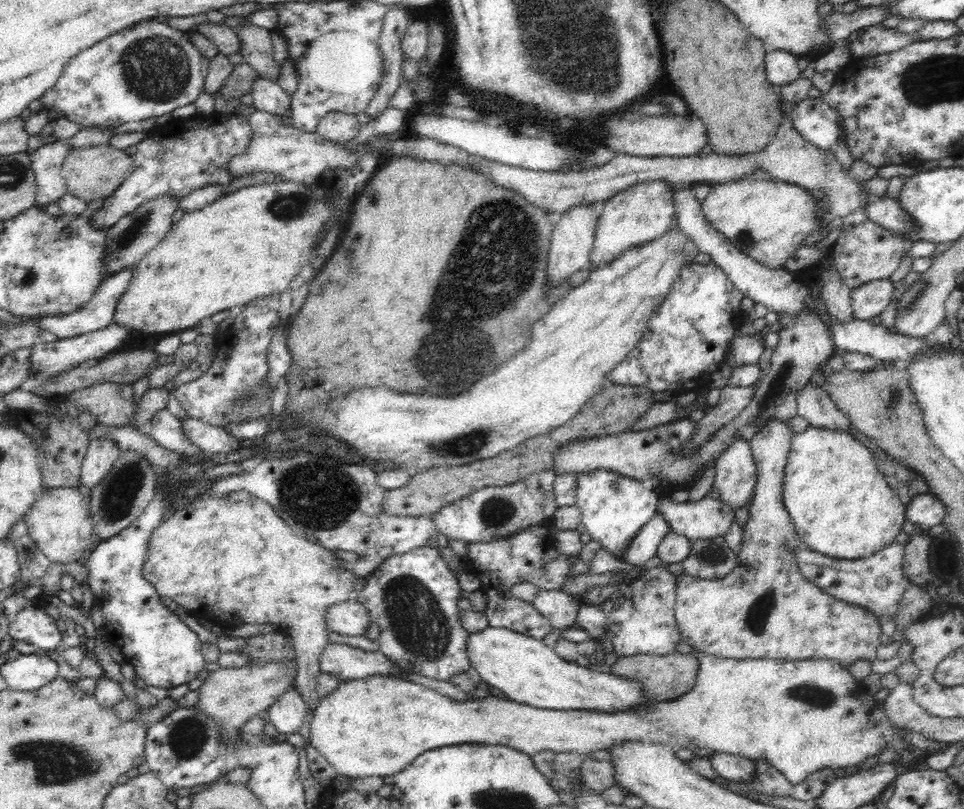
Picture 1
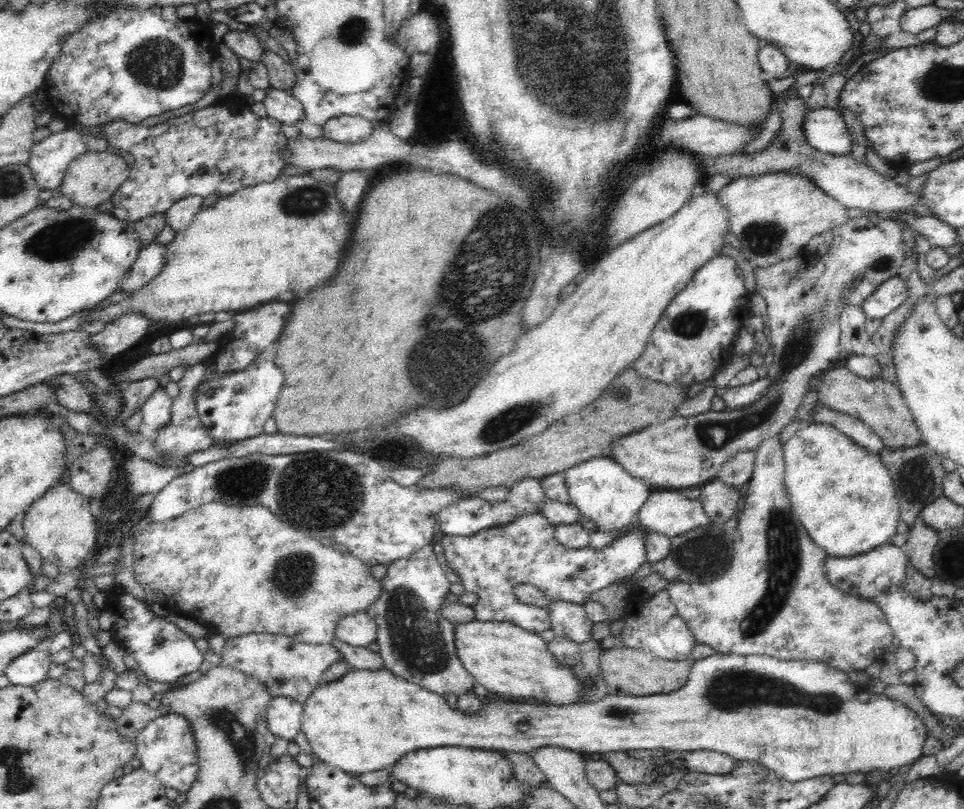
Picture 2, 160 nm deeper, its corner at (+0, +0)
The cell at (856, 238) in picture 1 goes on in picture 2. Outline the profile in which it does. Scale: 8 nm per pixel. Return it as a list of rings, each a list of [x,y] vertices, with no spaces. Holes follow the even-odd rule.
[[[874,213],[852,218],[849,220],[849,222],[846,222],[846,224],[836,228],[833,233],[834,241],[830,246],[830,250],[828,250],[826,254],[813,255],[812,253],[805,251],[798,257],[792,257],[788,260],[781,260],[780,262],[777,262],[777,264],[768,266],[768,268],[756,267],[754,269],[754,275],[756,277],[755,292],[760,294],[760,296],[762,296],[762,298],[764,298],[764,300],[767,302],[766,314],[768,315],[769,324],[766,331],[769,342],[773,348],[773,360],[767,365],[769,369],[767,376],[770,377],[770,381],[772,381],[770,388],[768,388],[768,392],[766,392],[762,398],[760,398],[760,400],[756,400],[756,402],[753,402],[745,407],[732,409],[731,411],[714,411],[713,409],[710,409],[709,411],[702,412],[702,414],[697,414],[696,416],[691,417],[674,415],[672,418],[664,420],[664,422],[651,424],[648,426],[648,428],[641,430],[640,432],[628,434],[628,436],[622,436],[622,438],[618,438],[618,440],[614,440],[614,442],[612,442],[612,454],[610,454],[610,457],[612,457],[614,461],[620,463],[620,465],[624,467],[624,470],[628,471],[630,475],[638,478],[639,480],[644,480],[650,486],[662,486],[662,488],[680,488],[680,490],[690,487],[700,487],[705,483],[716,479],[716,474],[718,474],[720,467],[737,452],[755,451],[756,448],[758,448],[758,445],[761,442],[764,442],[764,439],[777,436],[782,428],[784,428],[788,423],[792,422],[800,408],[800,402],[802,402],[804,394],[809,391],[808,386],[810,385],[811,379],[814,376],[825,372],[827,369],[830,369],[832,366],[842,364],[839,342],[841,338],[839,320],[840,312],[844,310],[844,306],[862,307],[862,302],[864,302],[864,300],[866,300],[866,298],[868,298],[868,296],[872,294],[876,288],[880,287],[884,282],[886,282],[886,280],[889,280],[891,277],[897,276],[900,273],[900,270],[903,268],[904,264],[904,253],[907,252],[905,239],[903,238],[903,229],[901,228],[900,224],[897,224],[895,220],[881,217],[880,214]]]

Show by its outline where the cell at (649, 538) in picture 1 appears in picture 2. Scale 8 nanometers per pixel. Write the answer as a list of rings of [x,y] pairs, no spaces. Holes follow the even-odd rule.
[[[536,512],[518,515],[505,525],[488,527],[469,537],[444,534],[440,536],[440,543],[444,549],[443,556],[447,562],[446,566],[460,577],[460,583],[464,585],[465,592],[472,592],[478,596],[477,602],[471,605],[476,613],[476,619],[482,622],[509,622],[529,633],[538,635],[551,628],[548,615],[542,607],[524,605],[520,602],[513,591],[514,587],[519,584],[531,584],[539,588],[550,602],[562,600],[583,605],[585,601],[588,601],[588,596],[592,592],[598,592],[606,586],[632,576],[644,564],[646,561],[645,536],[650,530],[643,525],[640,528],[612,541],[601,549],[588,545],[586,548],[574,550],[560,544],[554,536],[555,524],[540,512]]]

